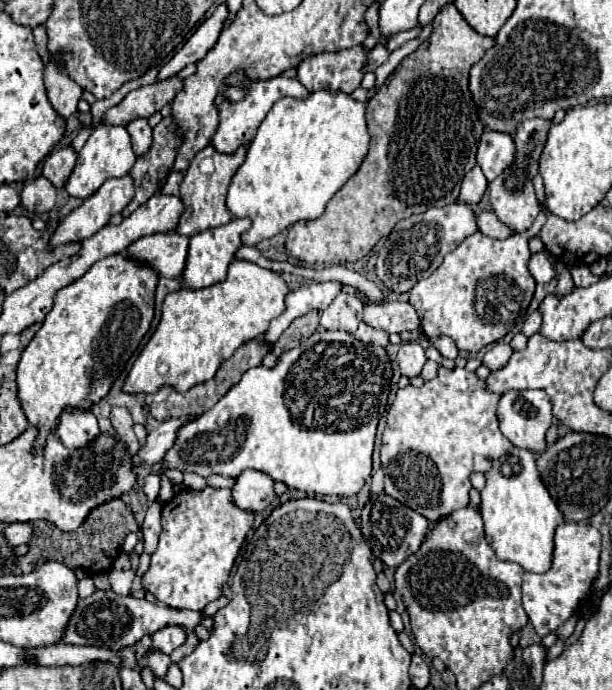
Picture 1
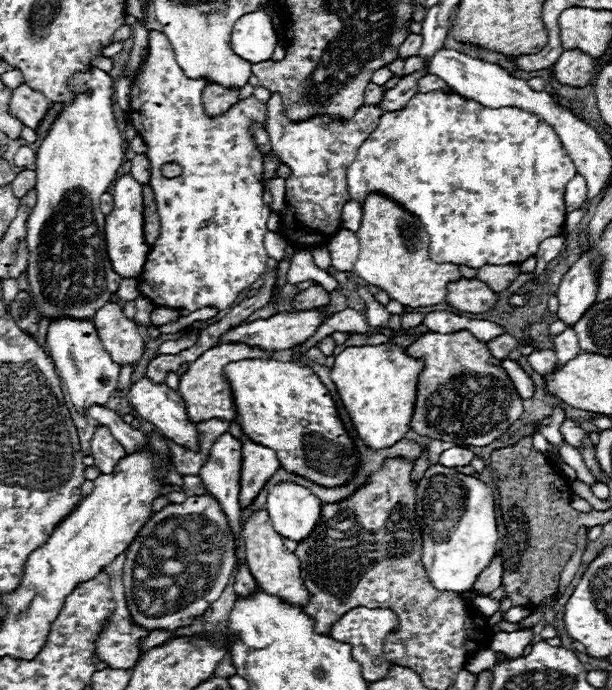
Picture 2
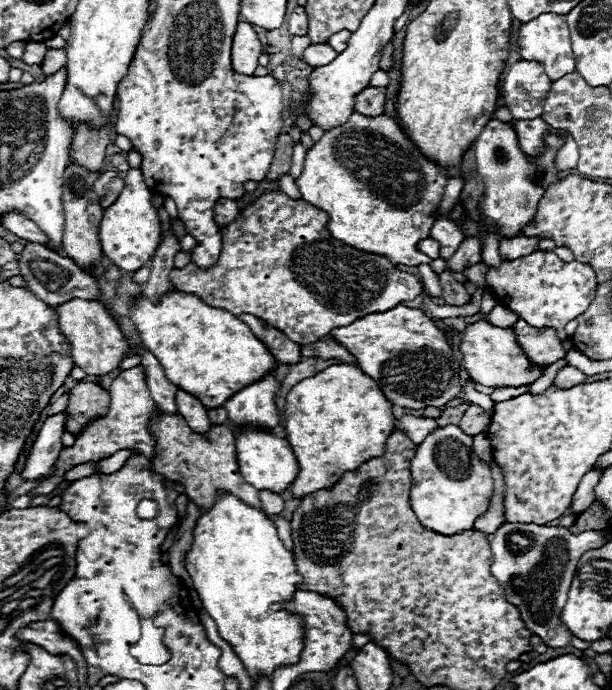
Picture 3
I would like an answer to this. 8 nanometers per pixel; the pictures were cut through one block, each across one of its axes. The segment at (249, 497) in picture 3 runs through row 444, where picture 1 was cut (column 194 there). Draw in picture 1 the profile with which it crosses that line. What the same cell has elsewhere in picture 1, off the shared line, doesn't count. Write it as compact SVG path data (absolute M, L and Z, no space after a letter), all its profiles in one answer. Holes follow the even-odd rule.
M206 146L192 158L190 168L184 174L184 180L180 184L180 200L184 204L184 212L176 226L178 234L184 234L190 238L198 232L228 224L232 220L232 214L228 212L224 200L226 200L228 184L236 174L236 168L240 168L240 164L244 162L244 152L246 152L244 146L238 148L234 154L220 154L212 146Z

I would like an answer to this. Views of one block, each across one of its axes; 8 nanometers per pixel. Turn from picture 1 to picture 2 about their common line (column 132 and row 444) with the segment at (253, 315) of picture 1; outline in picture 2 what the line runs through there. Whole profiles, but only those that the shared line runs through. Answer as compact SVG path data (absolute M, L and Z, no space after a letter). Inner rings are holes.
M394 344L350 346L344 348L330 370L342 406L346 408L358 438L374 448L390 448L410 430L410 418L416 402L418 374L424 364L404 354L404 348Z

